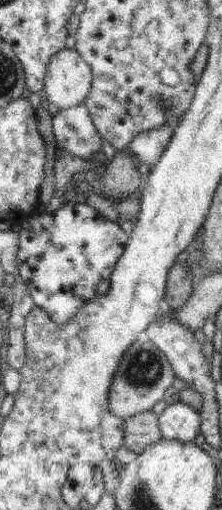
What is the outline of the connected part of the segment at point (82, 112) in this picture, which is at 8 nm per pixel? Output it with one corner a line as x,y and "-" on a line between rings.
87,106
60,110
52,118
55,147
67,153
73,153
84,160
96,160
102,157
102,137
97,133

